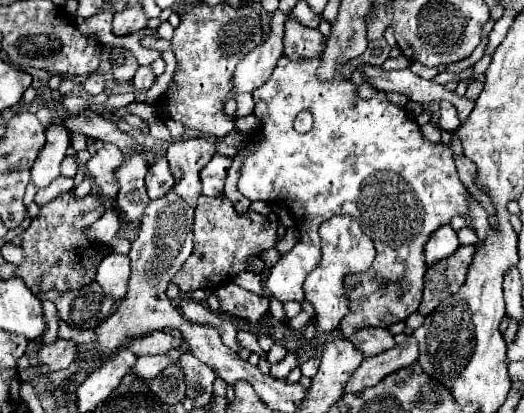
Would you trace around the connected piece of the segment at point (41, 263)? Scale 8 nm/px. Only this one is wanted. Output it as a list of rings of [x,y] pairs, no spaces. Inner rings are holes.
[[[72,191],[58,195],[48,205],[40,207],[40,215],[30,223],[22,237],[22,249],[26,253],[24,263],[18,265],[16,273],[32,293],[42,291],[68,291],[76,289],[94,279],[96,267],[102,261],[98,249],[86,241],[84,227],[96,221],[104,213],[104,205],[98,201],[96,193],[86,195],[84,199],[76,199]]]

